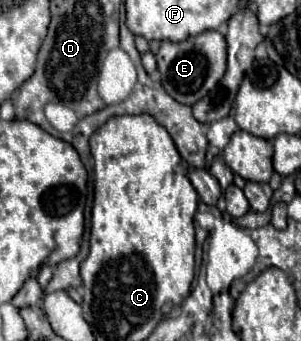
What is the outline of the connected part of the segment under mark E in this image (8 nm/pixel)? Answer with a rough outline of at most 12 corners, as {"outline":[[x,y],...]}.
{"outline":[[224,37],[162,41],[162,85],[194,105],[226,71]]}

